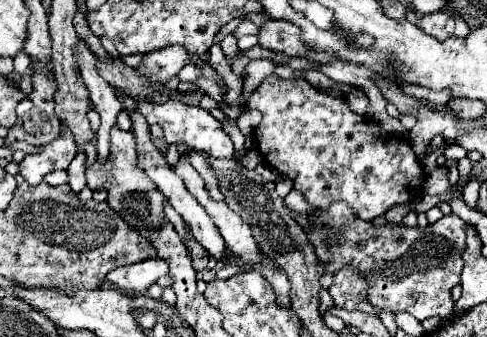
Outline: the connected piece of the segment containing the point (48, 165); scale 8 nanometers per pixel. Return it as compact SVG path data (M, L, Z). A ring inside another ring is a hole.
M62 125L60 137L56 141L38 147L36 153L26 155L20 163L20 175L30 185L40 185L44 177L56 169L68 169L70 161L76 157L76 141L66 125Z

